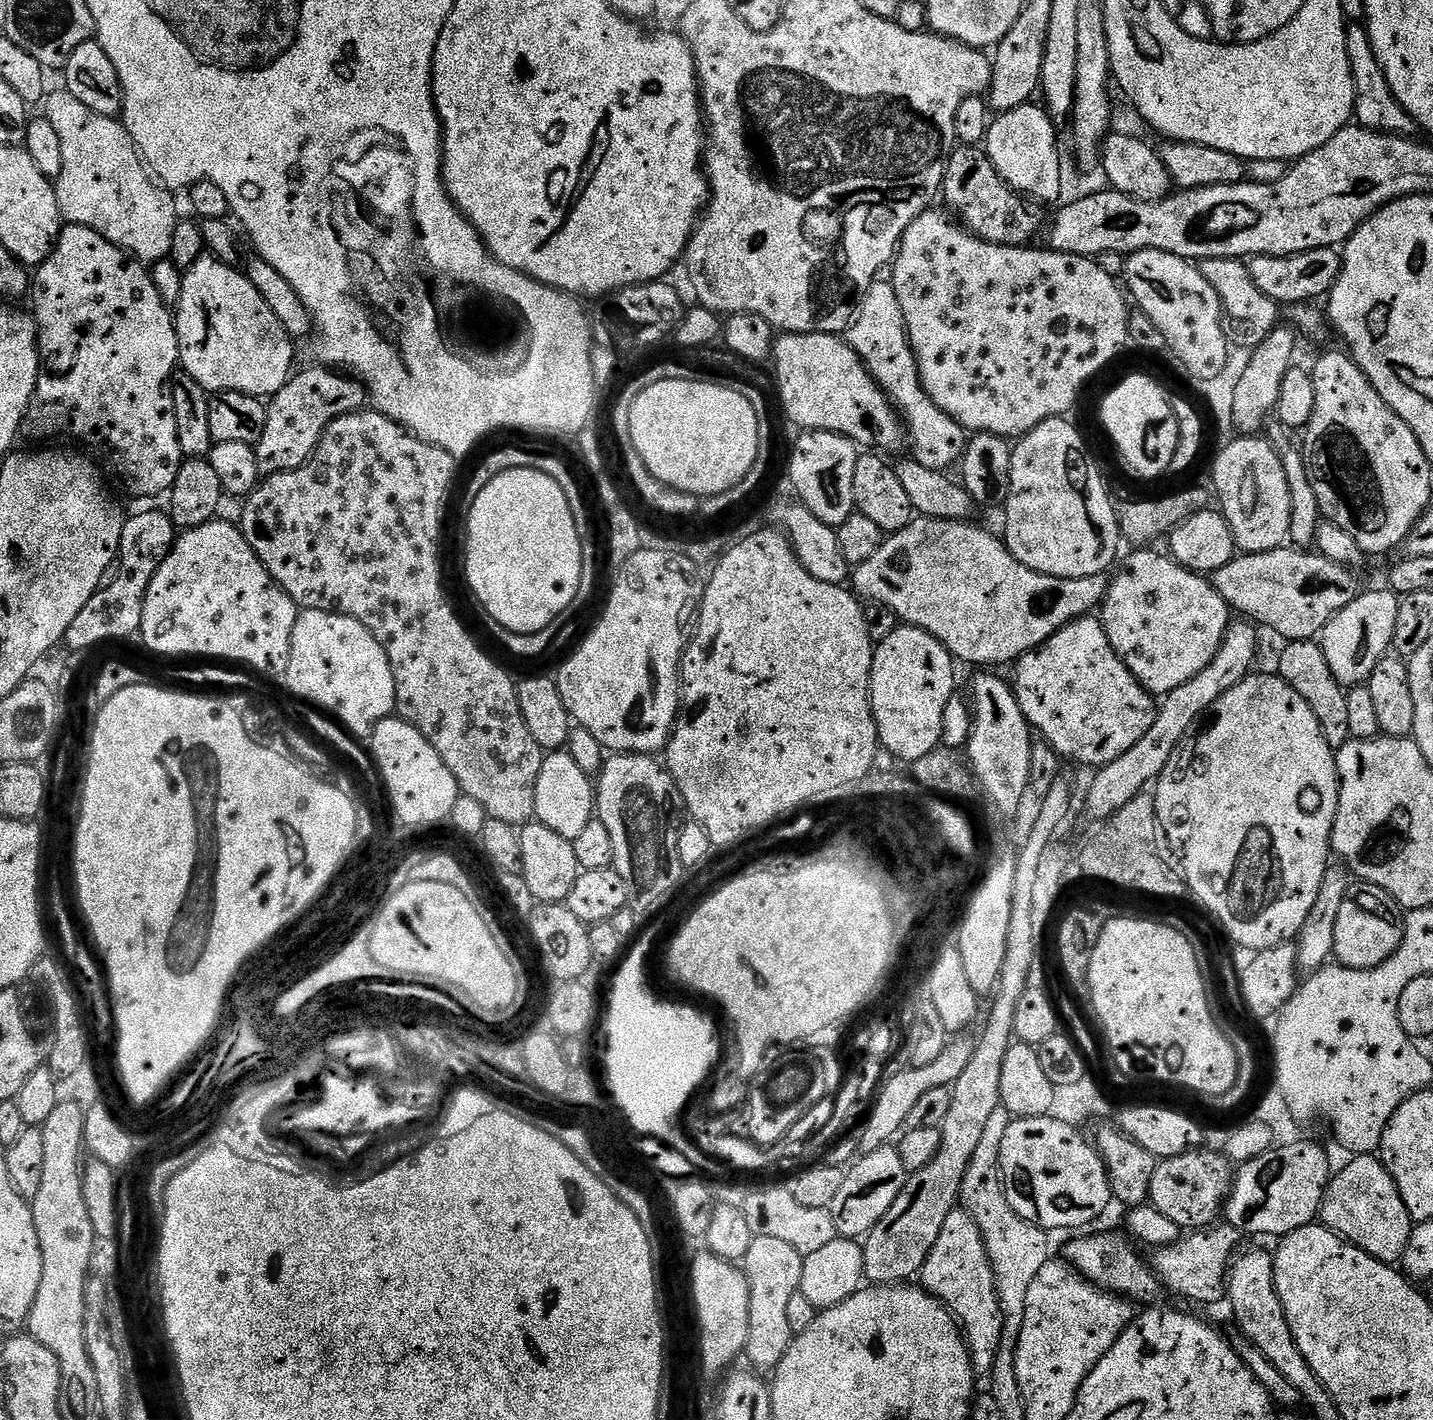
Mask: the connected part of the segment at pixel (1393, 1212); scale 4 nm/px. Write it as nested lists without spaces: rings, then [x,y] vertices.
[[[1375,1155],[1352,1156],[1349,1161],[1341,1172],[1339,1169],[1328,1181],[1319,1223],[1376,1260],[1395,1265],[1403,1261],[1406,1242],[1410,1242],[1414,1227],[1412,1216],[1406,1210],[1406,1202],[1402,1202],[1402,1194],[1398,1194],[1394,1178]]]

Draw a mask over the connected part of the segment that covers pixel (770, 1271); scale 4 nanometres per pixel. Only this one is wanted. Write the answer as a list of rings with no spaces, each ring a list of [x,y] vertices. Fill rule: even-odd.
[[[753,1235],[750,1250],[742,1261],[744,1277],[750,1286],[750,1330],[746,1360],[760,1374],[775,1373],[786,1358],[786,1350],[794,1339],[790,1330],[790,1298],[800,1290],[804,1257],[794,1246],[781,1239]]]

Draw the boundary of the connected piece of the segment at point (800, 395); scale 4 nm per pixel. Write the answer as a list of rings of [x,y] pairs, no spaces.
[[[829,332],[783,333],[775,339],[773,362],[782,408],[801,431],[842,434],[880,454],[905,450],[907,429],[899,411],[843,337]]]

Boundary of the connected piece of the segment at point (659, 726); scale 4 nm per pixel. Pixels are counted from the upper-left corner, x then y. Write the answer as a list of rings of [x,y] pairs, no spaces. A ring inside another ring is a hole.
[[[647,546],[641,547],[640,551],[629,558],[624,568],[615,573],[616,581],[612,584],[612,593],[608,596],[608,605],[605,606],[604,613],[601,614],[600,621],[596,624],[596,629],[581,642],[580,649],[561,666],[560,673],[555,673],[554,679],[562,694],[562,702],[566,702],[566,710],[569,716],[579,727],[590,730],[590,734],[594,734],[594,738],[598,738],[600,745],[609,753],[636,752],[639,756],[652,756],[653,754],[663,753],[668,747],[668,740],[672,737],[672,729],[675,728],[676,718],[680,714],[682,699],[680,662],[684,658],[684,649],[688,646],[690,629],[699,613],[700,604],[704,600],[705,581],[702,576],[700,580],[700,576],[696,572],[700,573],[697,564],[690,558],[684,557],[682,553],[665,554],[662,551],[651,551]]]

